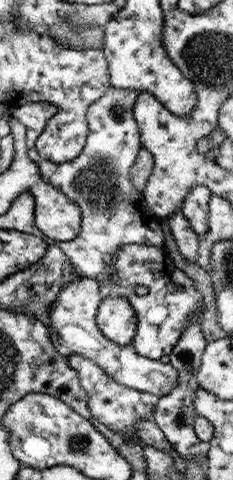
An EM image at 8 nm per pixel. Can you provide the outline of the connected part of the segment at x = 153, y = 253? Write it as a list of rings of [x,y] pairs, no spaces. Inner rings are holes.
[[[126,244],[112,257],[115,273],[102,283],[102,290],[117,293],[126,298],[138,314],[138,333],[133,341],[135,352],[151,360],[159,360],[169,355],[178,343],[182,332],[189,327],[190,318],[198,318],[201,323],[205,303],[196,282],[188,274],[178,269],[169,250],[156,245]],[[145,285],[149,292],[140,296],[136,287]]]

